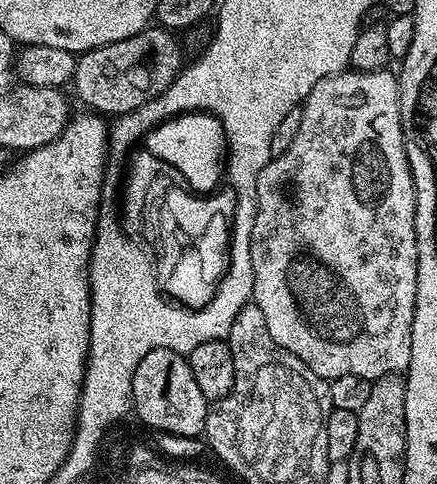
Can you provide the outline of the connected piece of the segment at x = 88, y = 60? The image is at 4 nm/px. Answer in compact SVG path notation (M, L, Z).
M149 25L134 33L134 37L126 37L126 41L114 41L83 52L76 60L71 90L76 90L77 97L88 106L85 108L101 116L129 115L160 96L185 66L186 58L176 39L179 38L173 32Z

